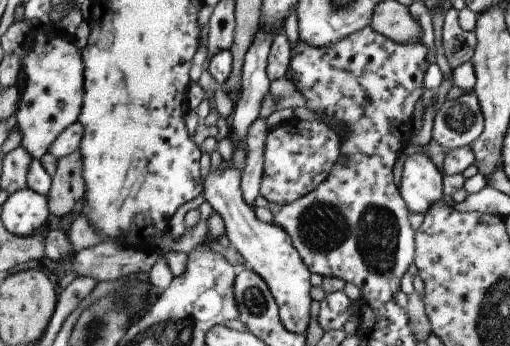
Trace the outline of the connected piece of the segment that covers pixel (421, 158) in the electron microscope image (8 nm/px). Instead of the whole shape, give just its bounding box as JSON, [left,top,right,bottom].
[399,151,444,213]

